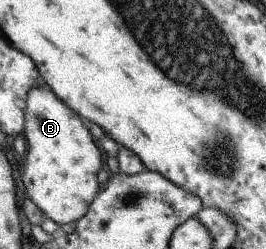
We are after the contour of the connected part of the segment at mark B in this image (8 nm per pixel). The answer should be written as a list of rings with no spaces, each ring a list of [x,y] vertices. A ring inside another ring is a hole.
[[[43,84],[30,87],[24,99],[22,137],[25,153],[21,161],[21,180],[27,198],[35,203],[44,217],[62,229],[65,223],[83,217],[96,196],[100,185],[95,175],[99,169],[104,169],[104,153],[93,142],[79,116]]]

